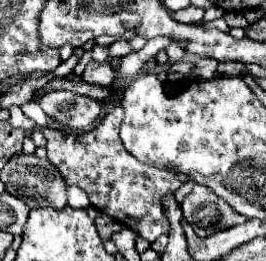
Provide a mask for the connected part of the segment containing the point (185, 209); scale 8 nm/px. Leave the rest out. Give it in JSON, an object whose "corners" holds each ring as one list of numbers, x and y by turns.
{"corners":[[194,185,192,193,182,199,180,209,184,219,192,225,194,233,202,239,210,237,210,227,224,231,248,221,244,215,236,213,226,201,222,201,202,185]]}

